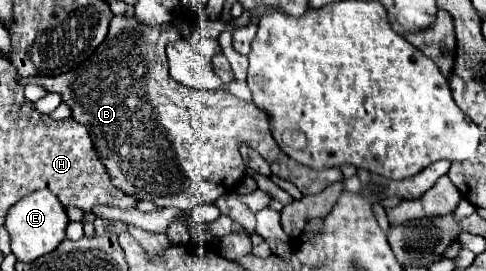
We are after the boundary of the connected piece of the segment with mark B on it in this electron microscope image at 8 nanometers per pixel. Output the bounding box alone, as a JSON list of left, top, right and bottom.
[19,16,343,210]

